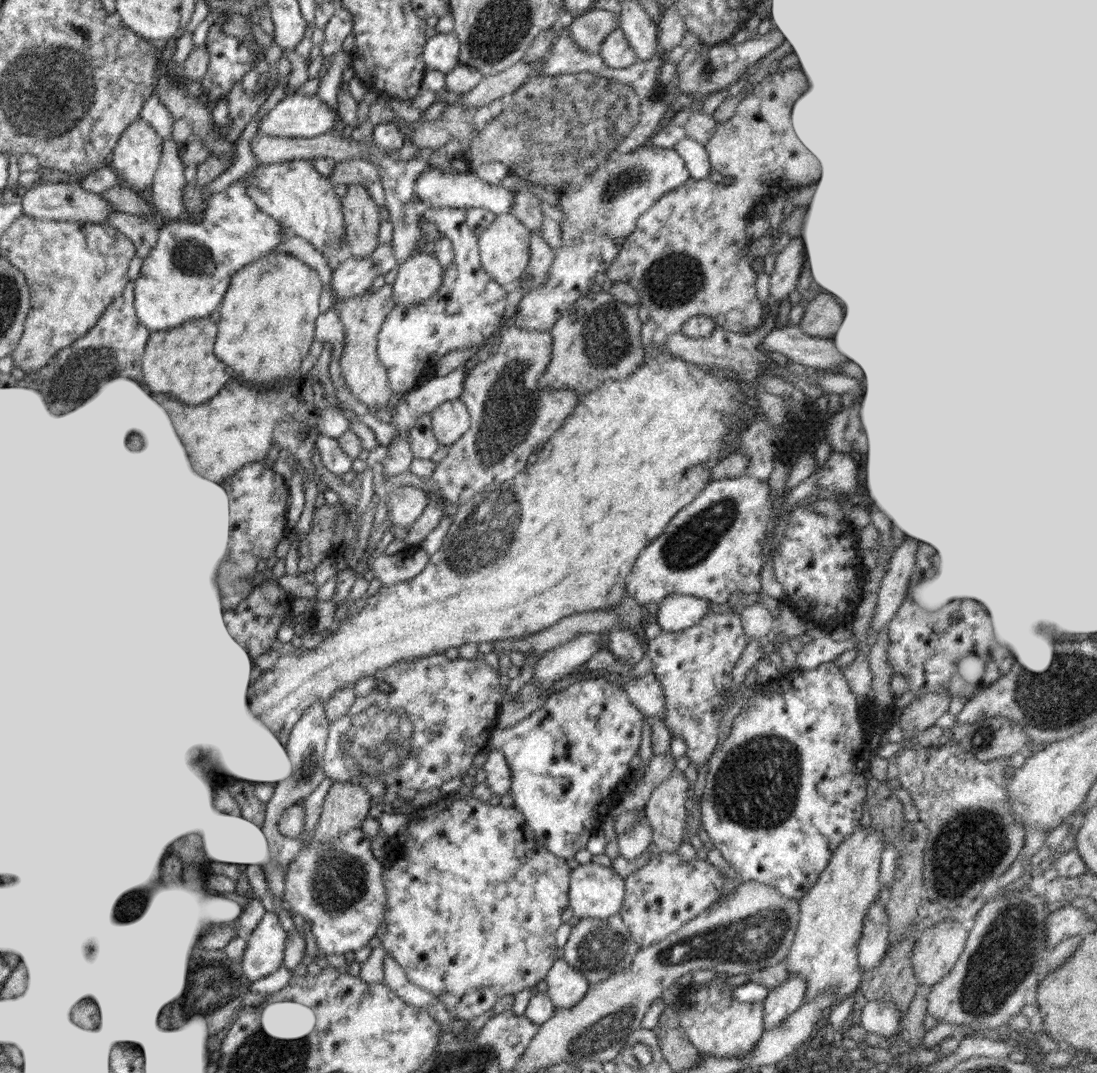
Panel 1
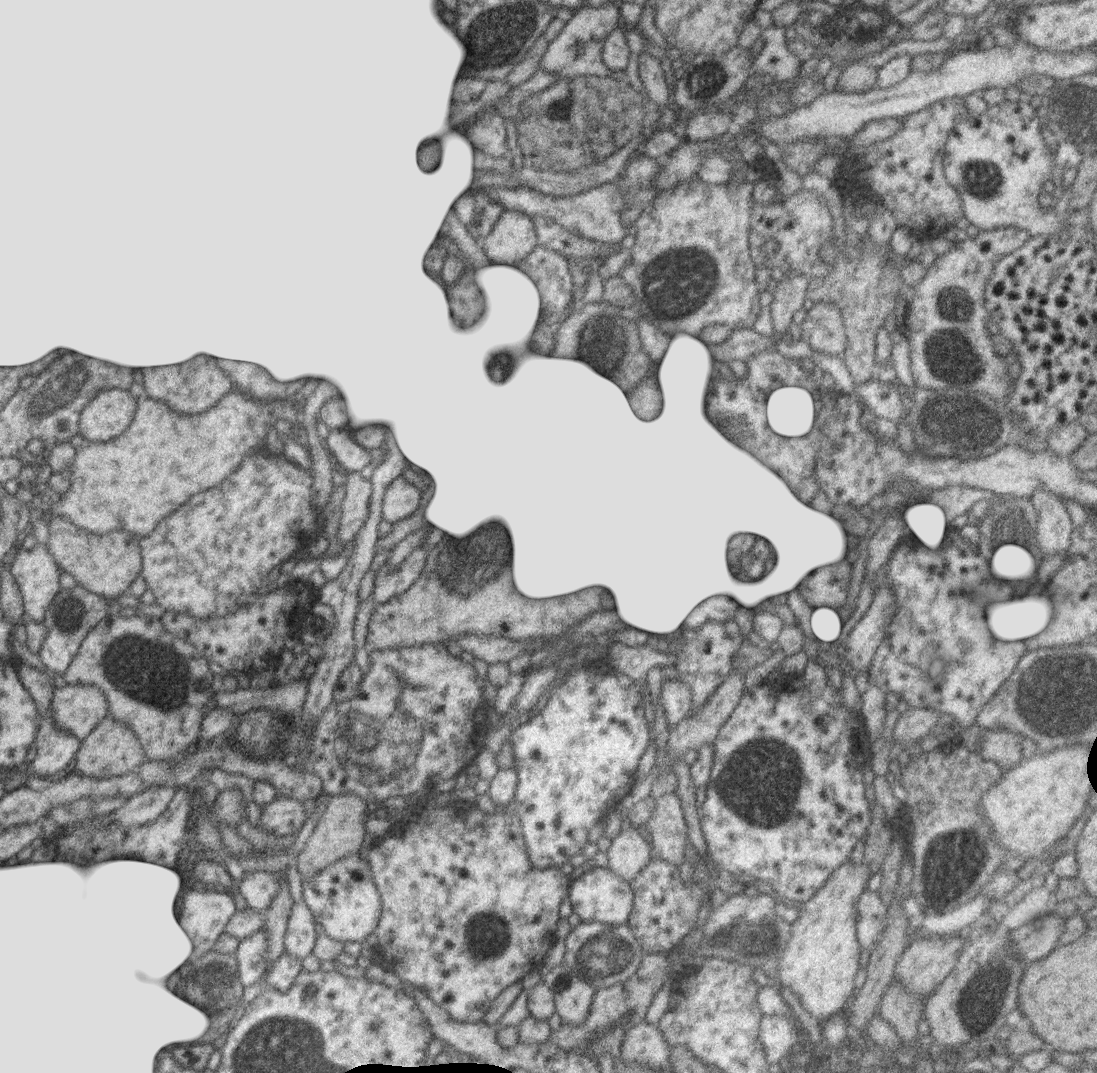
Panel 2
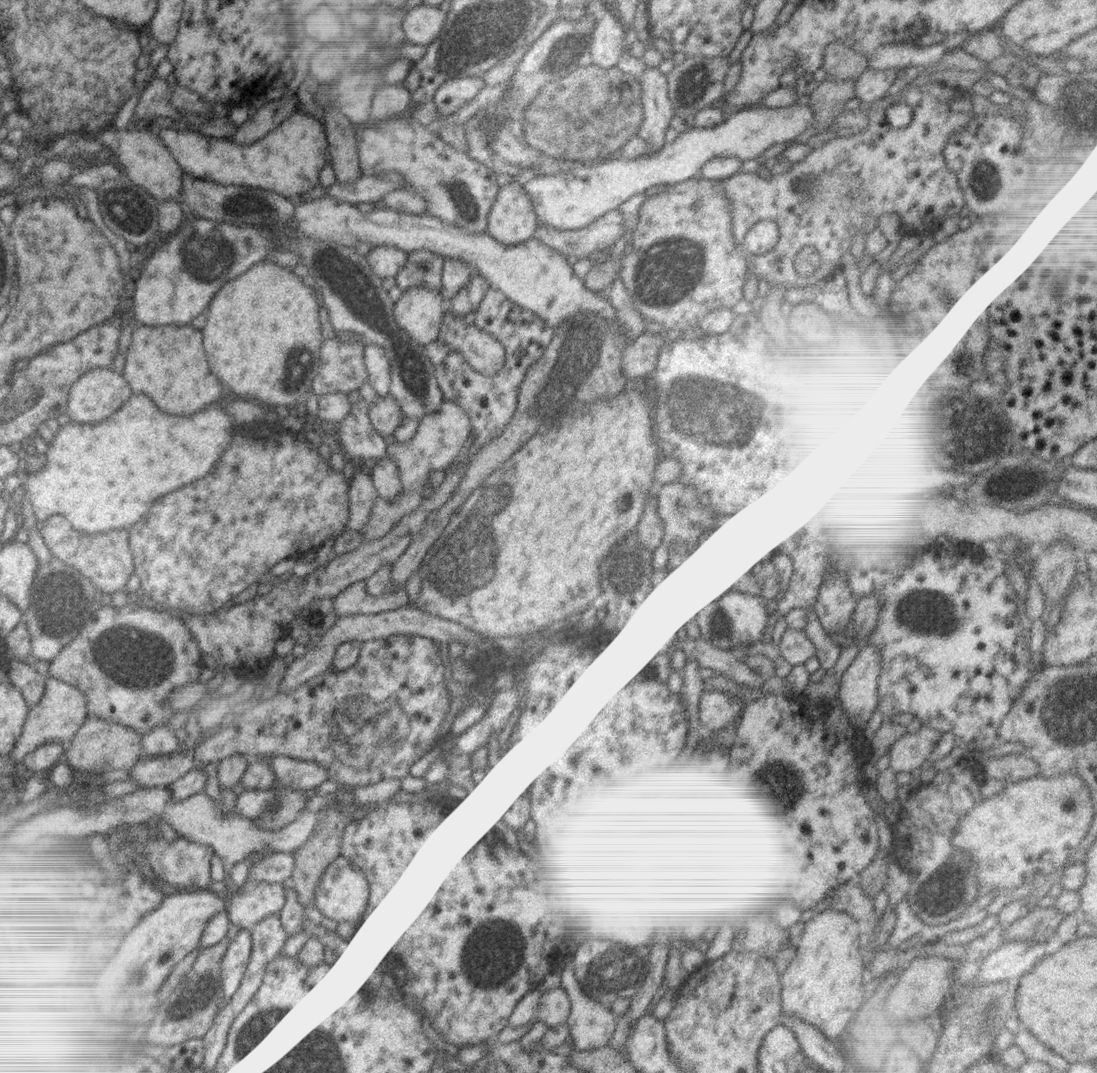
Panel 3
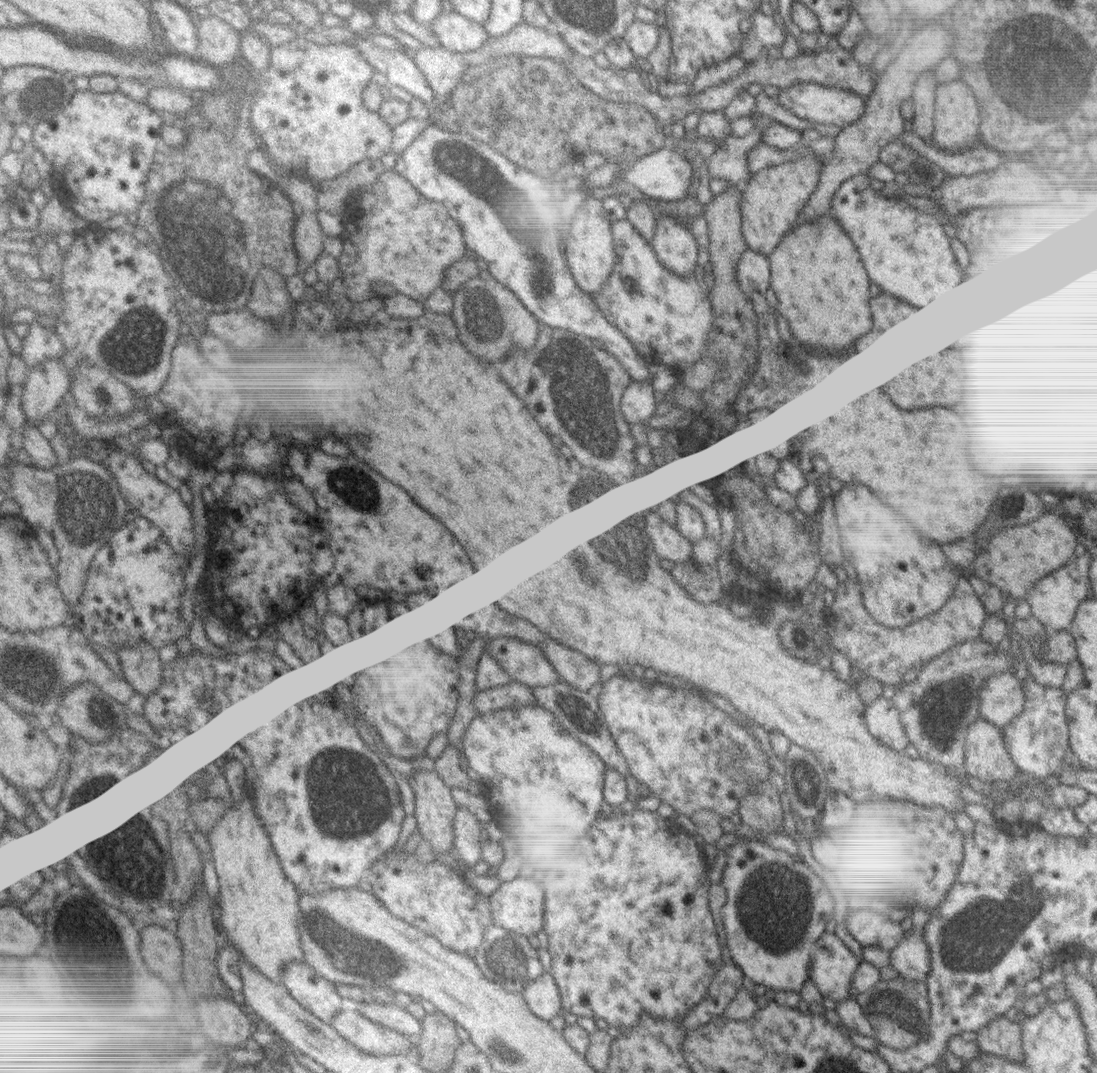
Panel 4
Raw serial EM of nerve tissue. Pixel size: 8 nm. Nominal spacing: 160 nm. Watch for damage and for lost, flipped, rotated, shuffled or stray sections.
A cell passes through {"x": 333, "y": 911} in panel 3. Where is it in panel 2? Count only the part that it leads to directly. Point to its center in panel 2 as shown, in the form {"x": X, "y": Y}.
{"x": 344, "y": 899}

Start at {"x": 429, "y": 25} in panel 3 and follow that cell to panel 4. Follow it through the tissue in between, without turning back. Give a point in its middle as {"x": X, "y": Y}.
{"x": 641, "y": 38}

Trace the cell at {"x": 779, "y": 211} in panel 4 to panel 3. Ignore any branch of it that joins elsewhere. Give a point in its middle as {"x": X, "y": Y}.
{"x": 288, "y": 162}

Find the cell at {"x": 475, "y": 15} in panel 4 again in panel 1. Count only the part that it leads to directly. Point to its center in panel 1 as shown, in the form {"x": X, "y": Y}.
{"x": 589, "y": 31}

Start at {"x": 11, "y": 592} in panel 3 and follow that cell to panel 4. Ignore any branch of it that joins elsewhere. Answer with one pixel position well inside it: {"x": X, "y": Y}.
{"x": 1053, "y": 600}

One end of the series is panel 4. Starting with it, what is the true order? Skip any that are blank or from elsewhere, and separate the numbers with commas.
4, 1, 2, 3

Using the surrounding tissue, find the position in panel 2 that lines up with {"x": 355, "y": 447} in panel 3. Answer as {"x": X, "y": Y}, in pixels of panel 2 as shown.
{"x": 357, "y": 449}

